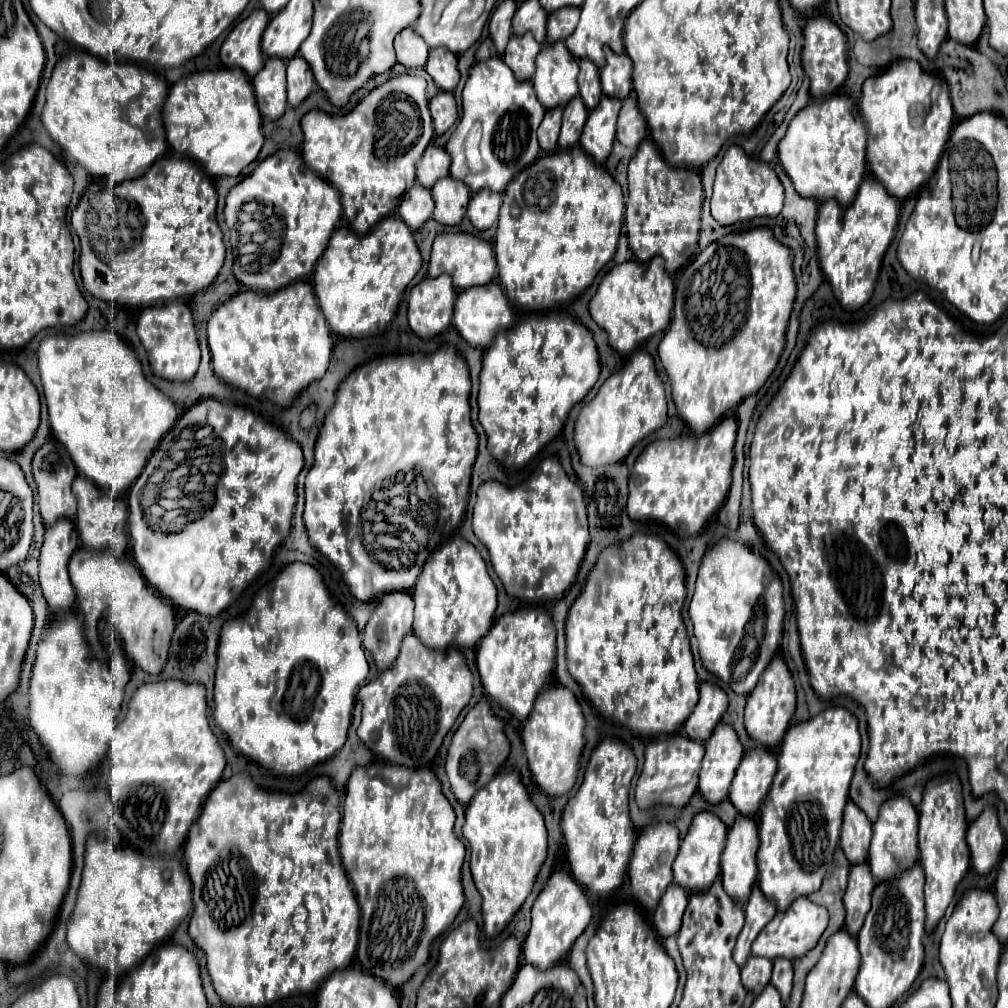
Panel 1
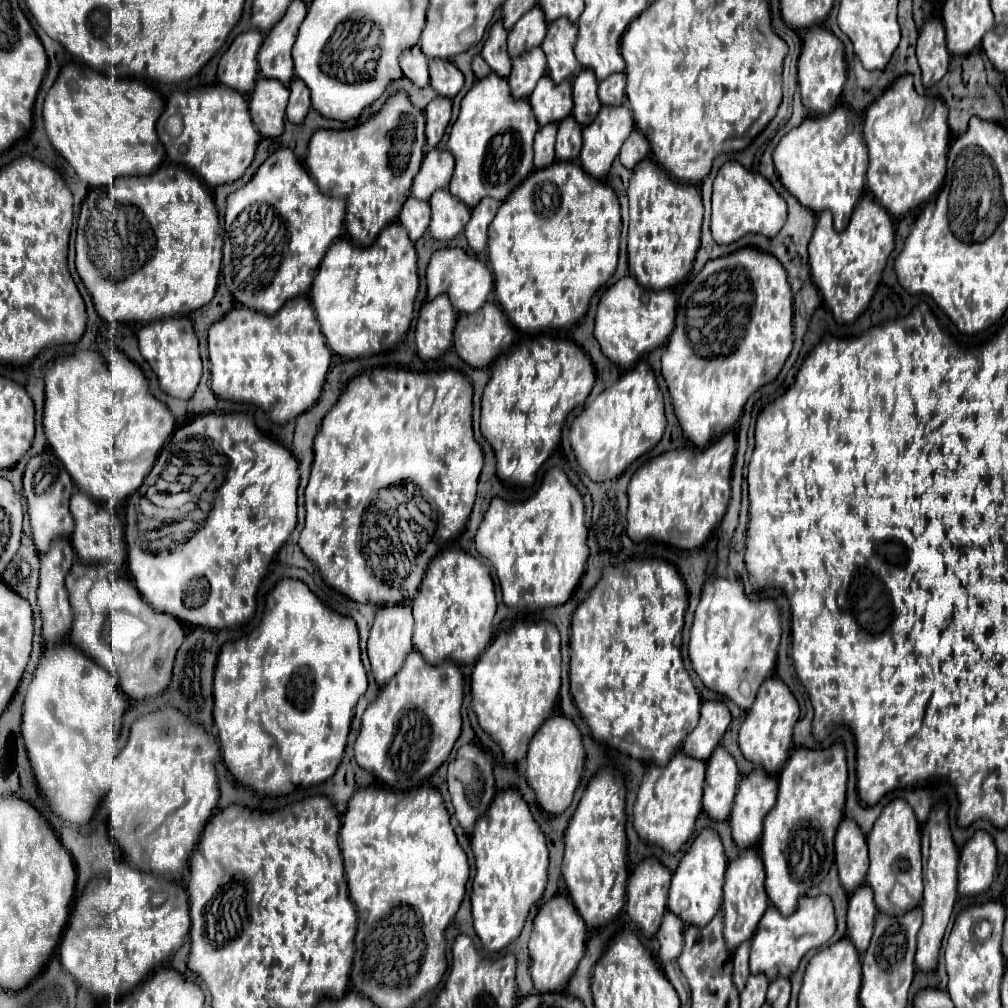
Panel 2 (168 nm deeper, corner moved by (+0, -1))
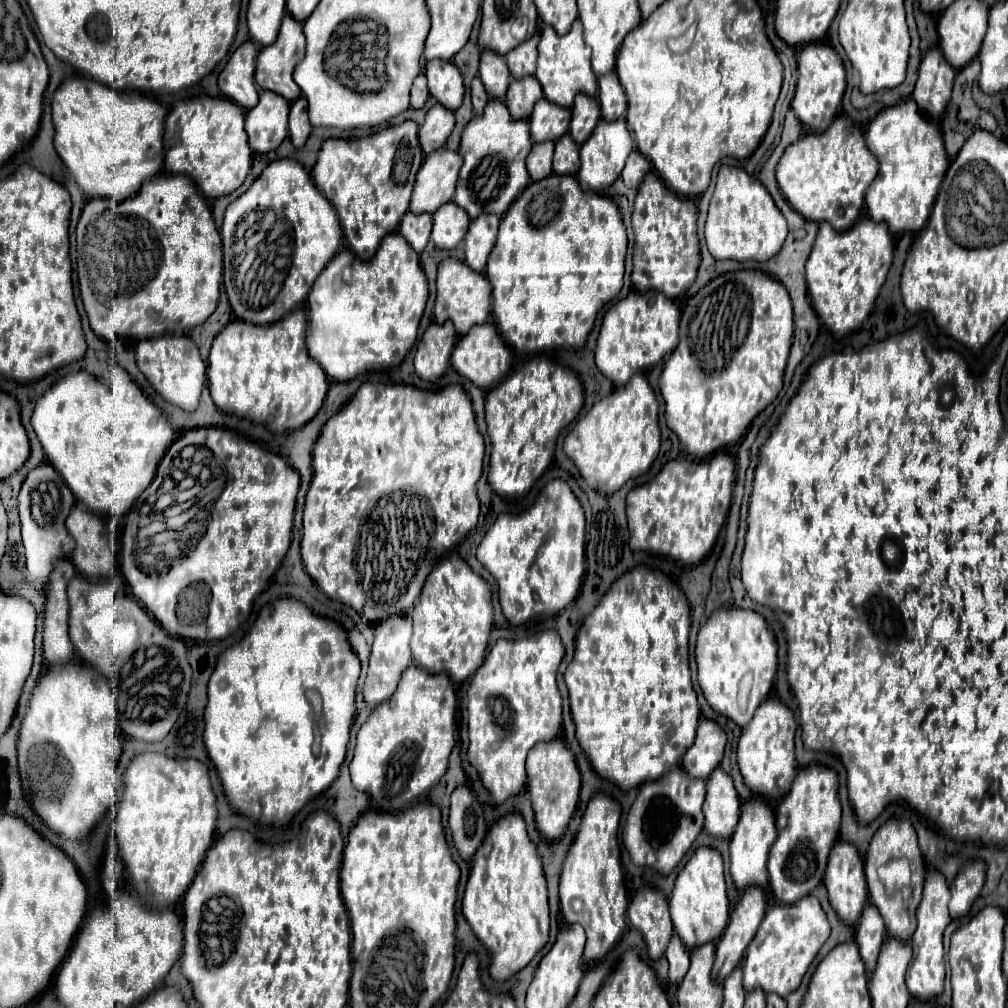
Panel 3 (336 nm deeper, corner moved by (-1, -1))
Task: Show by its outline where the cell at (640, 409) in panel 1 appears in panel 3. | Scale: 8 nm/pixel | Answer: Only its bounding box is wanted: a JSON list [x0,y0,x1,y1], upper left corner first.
[563,373,659,495]

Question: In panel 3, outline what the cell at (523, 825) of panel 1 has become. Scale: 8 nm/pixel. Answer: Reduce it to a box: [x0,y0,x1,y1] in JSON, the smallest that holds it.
[463,813,547,981]

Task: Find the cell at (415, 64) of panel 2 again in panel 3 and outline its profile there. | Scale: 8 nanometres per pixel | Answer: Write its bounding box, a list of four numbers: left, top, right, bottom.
[411,73,429,109]

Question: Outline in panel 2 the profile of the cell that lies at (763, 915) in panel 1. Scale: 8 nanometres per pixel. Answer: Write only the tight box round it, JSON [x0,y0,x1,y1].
[732,941,750,991]

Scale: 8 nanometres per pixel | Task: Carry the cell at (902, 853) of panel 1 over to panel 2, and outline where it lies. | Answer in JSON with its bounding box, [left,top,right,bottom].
[866,799,922,915]

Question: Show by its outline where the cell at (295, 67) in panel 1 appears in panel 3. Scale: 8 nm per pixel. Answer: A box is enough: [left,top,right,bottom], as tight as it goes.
[289,97,311,147]

